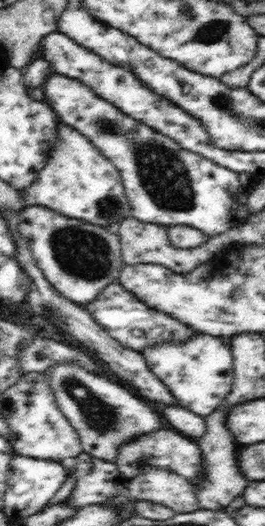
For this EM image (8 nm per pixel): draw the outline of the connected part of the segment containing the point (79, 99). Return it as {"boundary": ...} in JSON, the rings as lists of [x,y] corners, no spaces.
{"boundary":[[[53,73],[44,91],[45,101],[55,110],[59,121],[81,132],[119,170],[133,218],[157,226],[188,226],[211,236],[235,229],[249,217],[248,192],[237,172],[187,149],[152,127],[129,117],[106,99],[96,95],[87,85],[75,79]]]}

